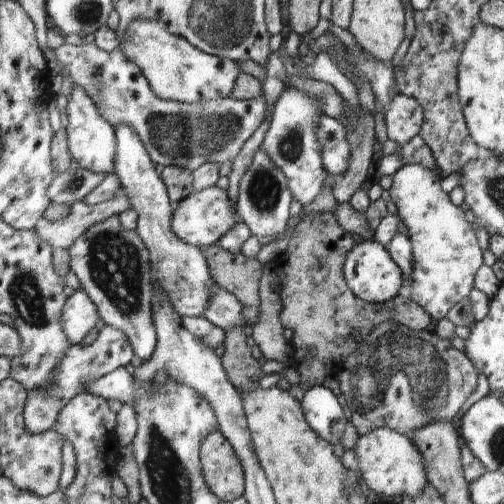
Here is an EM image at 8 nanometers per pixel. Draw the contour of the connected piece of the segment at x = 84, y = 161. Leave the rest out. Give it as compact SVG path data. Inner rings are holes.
M73 87L67 105L67 145L71 157L81 169L112 175L115 172L116 128L98 112L97 105L82 87Z

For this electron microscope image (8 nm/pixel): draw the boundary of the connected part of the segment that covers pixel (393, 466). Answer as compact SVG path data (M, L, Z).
M380 427L368 434L360 435L353 447L358 456L358 468L364 482L372 494L394 496L398 501L404 497L417 497L422 494L429 480L421 452L406 435L398 434L388 427Z

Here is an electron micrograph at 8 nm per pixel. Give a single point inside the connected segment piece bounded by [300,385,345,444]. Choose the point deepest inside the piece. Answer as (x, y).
(320, 406)

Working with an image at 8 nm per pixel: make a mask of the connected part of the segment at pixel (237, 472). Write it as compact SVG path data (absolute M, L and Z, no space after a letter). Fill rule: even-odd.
M218 430L211 432L199 448L204 480L221 500L232 502L245 491L243 468L232 445Z

